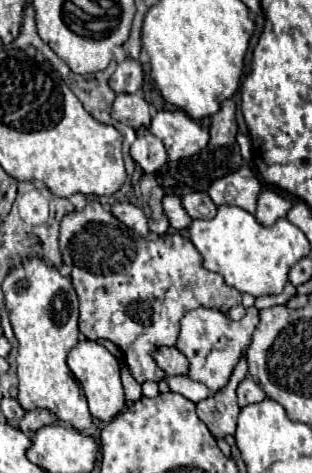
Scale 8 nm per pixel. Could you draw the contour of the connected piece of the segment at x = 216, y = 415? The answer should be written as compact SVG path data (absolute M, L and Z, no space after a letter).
M245 356L239 360L237 368L231 374L229 384L215 392L213 396L209 396L207 400L201 400L197 404L197 416L205 422L205 426L209 428L209 432L215 438L225 438L229 434L235 434L235 424L237 424L237 416L241 412L239 404L237 404L237 386L241 384L241 380L247 378L247 364L245 364Z

